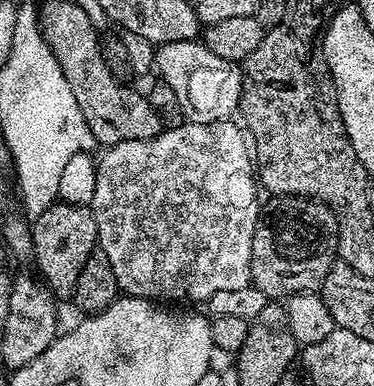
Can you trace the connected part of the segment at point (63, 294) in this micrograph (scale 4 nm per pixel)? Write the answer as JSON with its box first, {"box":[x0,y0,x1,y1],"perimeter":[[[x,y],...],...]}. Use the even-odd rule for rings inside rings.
{"box":[31,201,99,300],"perimeter":[[[62,201],[52,203],[49,209],[45,209],[45,213],[34,216],[31,236],[33,263],[39,266],[38,274],[42,282],[51,288],[52,295],[60,300],[70,300],[75,293],[77,277],[81,277],[81,269],[85,269],[85,261],[89,261],[89,253],[96,250],[99,242],[97,221],[90,206],[82,207]]]}

